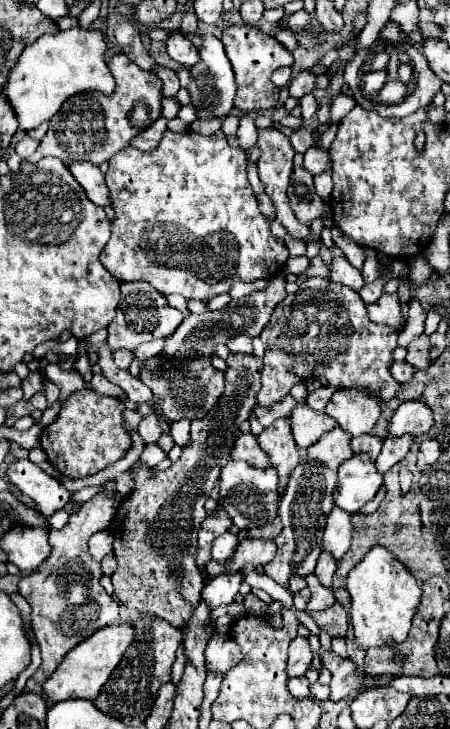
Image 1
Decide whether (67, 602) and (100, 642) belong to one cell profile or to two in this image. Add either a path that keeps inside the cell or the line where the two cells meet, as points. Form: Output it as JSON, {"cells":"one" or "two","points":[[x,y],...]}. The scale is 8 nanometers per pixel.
{"cells":"two","points":[[54,672],[64,661],[65,655],[71,649],[80,645],[81,641],[92,637],[93,633],[96,633],[99,629],[104,629],[119,621]]}

